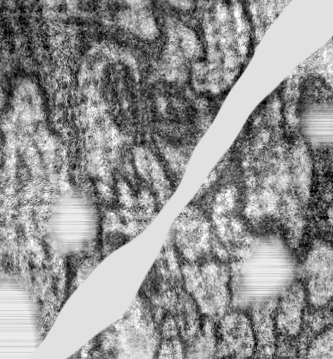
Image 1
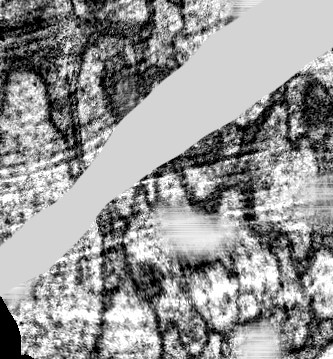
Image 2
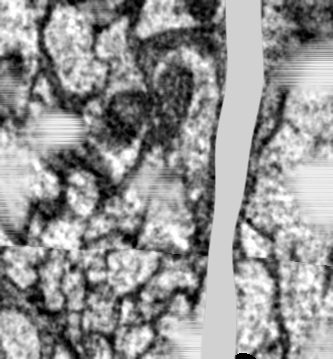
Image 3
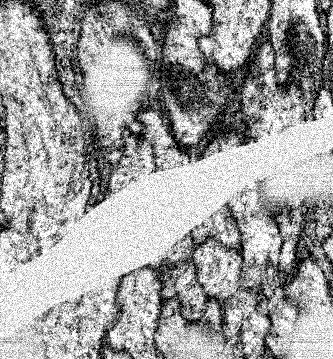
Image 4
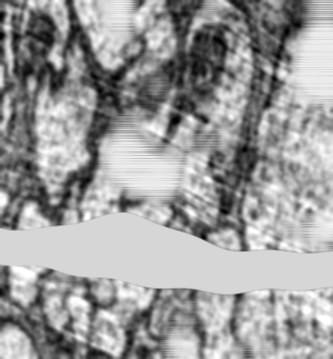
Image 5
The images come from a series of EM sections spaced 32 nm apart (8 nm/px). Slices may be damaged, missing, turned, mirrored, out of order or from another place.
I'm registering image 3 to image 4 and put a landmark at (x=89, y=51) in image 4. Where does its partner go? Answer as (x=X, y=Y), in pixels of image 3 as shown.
(x=210, y=90)

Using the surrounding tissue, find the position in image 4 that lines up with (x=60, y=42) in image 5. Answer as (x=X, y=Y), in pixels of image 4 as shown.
(x=279, y=43)

